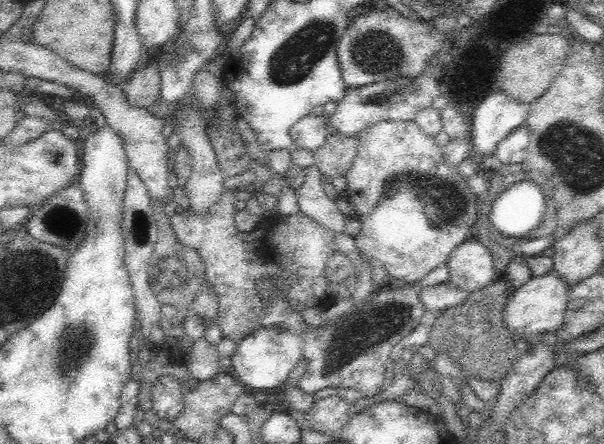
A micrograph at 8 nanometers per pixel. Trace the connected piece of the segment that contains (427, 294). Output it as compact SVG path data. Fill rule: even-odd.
M448 281L442 284L427 284L423 290L420 290L420 301L425 310L434 310L437 313L458 306L466 300L468 293L452 285Z

